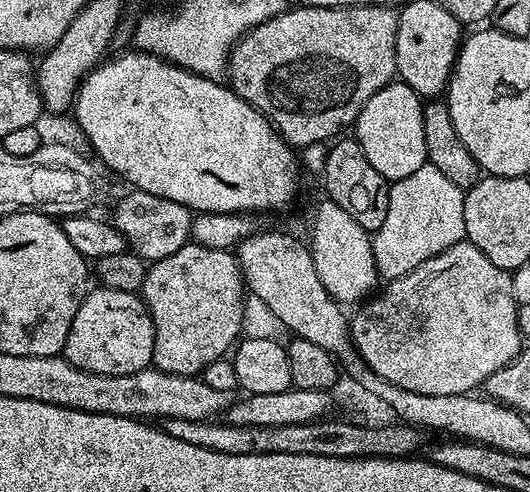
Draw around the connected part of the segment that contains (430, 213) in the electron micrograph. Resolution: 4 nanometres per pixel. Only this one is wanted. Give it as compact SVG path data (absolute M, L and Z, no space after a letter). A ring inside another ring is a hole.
M422 165L405 179L392 182L388 193L389 209L386 211L385 222L372 236L380 278L392 281L404 277L421 263L466 238L464 190L450 182L437 167Z

